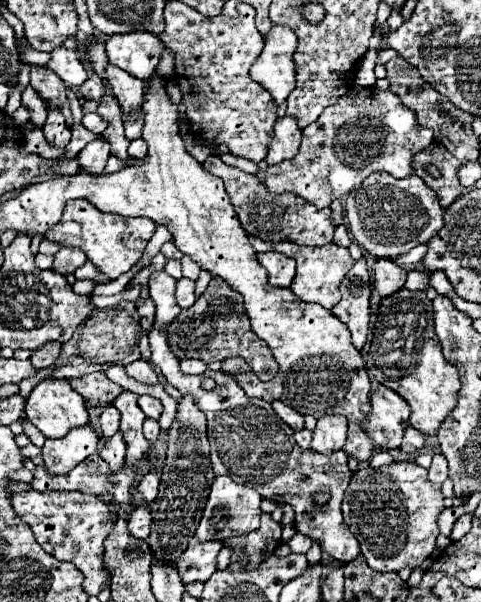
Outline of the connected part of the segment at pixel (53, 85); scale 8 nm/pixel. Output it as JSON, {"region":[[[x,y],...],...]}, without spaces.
{"region":[[[30,66],[30,68],[32,68],[30,86],[48,104],[48,108],[58,108],[64,114],[66,126],[72,130],[74,118],[72,118],[70,102],[66,98],[66,86],[60,82],[60,78],[56,74],[50,74],[50,70],[46,70],[42,66]]]}

